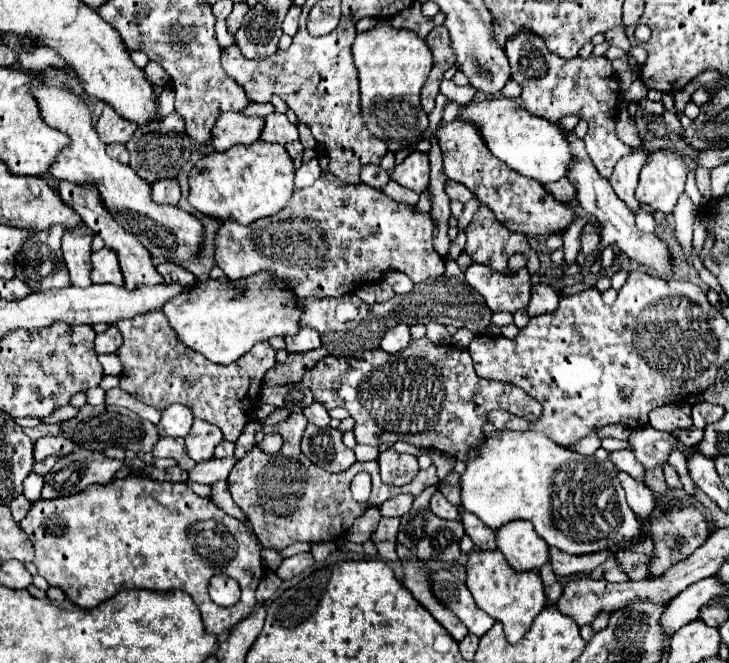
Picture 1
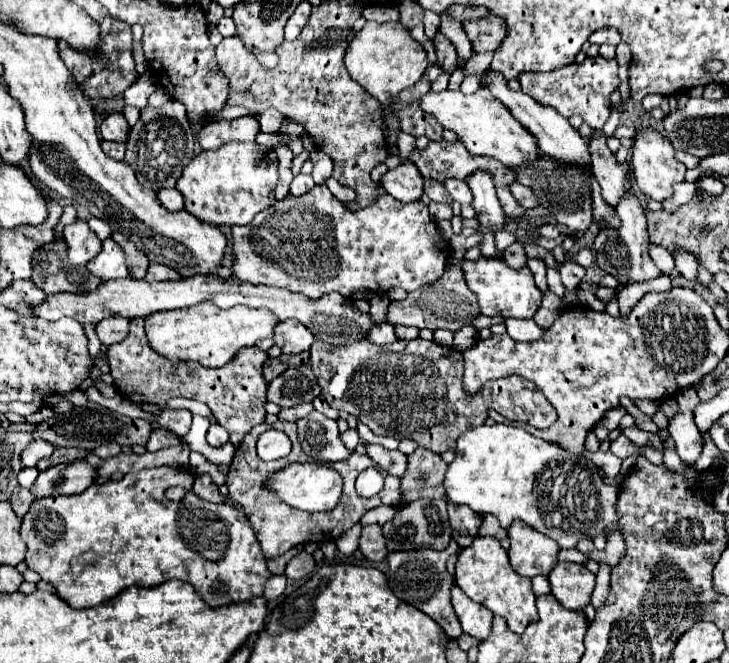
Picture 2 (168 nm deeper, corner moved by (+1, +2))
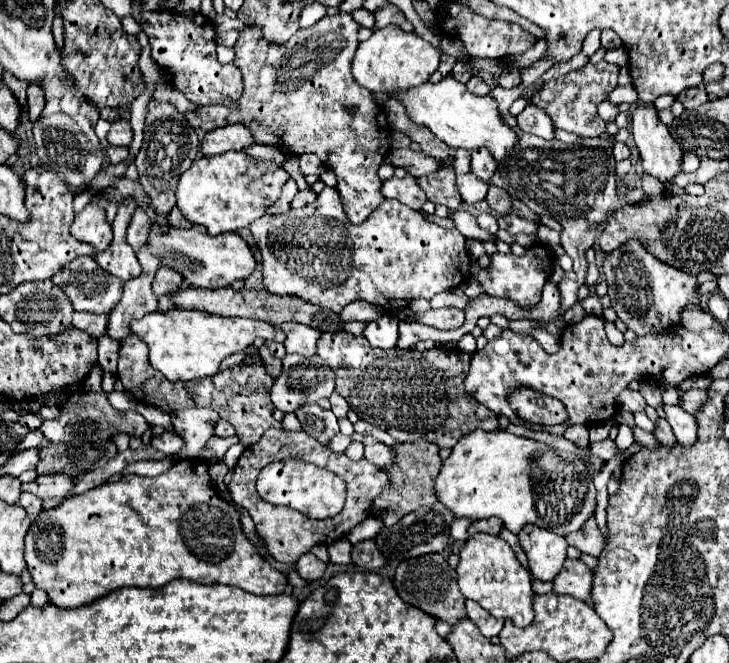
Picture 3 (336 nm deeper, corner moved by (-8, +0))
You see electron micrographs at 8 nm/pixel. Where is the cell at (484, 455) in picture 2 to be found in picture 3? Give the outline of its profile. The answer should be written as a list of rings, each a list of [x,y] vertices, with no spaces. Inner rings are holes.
[[[481,428],[465,434],[451,448],[449,458],[443,460],[441,470],[435,478],[435,496],[441,504],[445,504],[455,518],[491,518],[499,516],[513,534],[525,524],[537,524],[553,530],[559,536],[575,532],[583,526],[583,522],[595,512],[595,486],[591,482],[589,468],[577,456],[559,456],[547,444],[515,436],[505,430],[485,432]]]

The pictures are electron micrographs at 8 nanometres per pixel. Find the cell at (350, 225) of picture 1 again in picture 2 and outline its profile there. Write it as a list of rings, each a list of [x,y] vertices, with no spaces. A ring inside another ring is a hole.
[[[314,186],[304,196],[288,194],[248,226],[232,226],[232,248],[236,280],[278,286],[310,298],[328,292],[350,296],[356,290],[382,294],[396,286],[412,292],[438,280],[448,260],[448,242],[420,200],[400,202],[382,194],[374,204],[350,210],[326,186]]]

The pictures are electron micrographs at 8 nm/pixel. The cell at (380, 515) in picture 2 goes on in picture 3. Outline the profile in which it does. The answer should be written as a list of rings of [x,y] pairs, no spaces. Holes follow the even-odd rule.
[[[367,516],[363,522],[359,522],[355,528],[349,530],[349,534],[345,536],[351,544],[357,544],[357,542],[363,542],[363,540],[371,540],[373,536],[377,536],[377,532],[381,530],[381,522],[373,516]]]

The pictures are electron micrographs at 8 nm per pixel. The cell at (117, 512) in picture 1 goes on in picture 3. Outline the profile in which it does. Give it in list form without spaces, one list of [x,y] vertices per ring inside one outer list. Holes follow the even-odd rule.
[[[179,460],[171,470],[147,478],[129,474],[117,482],[101,484],[85,494],[65,498],[59,506],[43,510],[25,536],[25,562],[35,588],[45,590],[49,604],[77,608],[121,586],[161,588],[177,578],[199,584],[227,584],[251,594],[281,594],[287,576],[271,568],[245,538],[235,508],[223,500],[209,478],[205,460]]]

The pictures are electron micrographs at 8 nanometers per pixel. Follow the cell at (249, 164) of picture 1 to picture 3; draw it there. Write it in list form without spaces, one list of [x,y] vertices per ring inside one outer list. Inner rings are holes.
[[[227,152],[221,156],[203,156],[181,174],[177,184],[177,208],[191,222],[205,226],[211,236],[237,232],[261,218],[265,210],[277,202],[281,186],[289,180],[289,172],[281,166],[257,162],[243,152]]]

